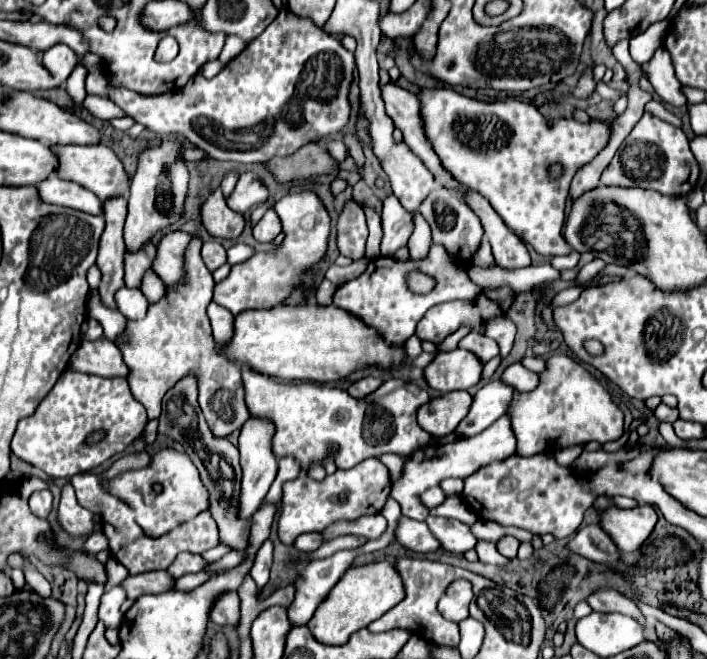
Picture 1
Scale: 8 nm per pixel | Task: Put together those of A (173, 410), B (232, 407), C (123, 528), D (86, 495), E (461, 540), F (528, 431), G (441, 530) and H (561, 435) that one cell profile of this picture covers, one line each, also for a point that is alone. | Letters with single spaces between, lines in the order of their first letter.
A
B
C D
E G
F H

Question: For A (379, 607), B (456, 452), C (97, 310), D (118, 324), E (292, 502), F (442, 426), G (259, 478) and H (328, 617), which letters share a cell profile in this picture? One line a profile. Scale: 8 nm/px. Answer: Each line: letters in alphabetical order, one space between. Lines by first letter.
A H
B
C D
E
F
G

